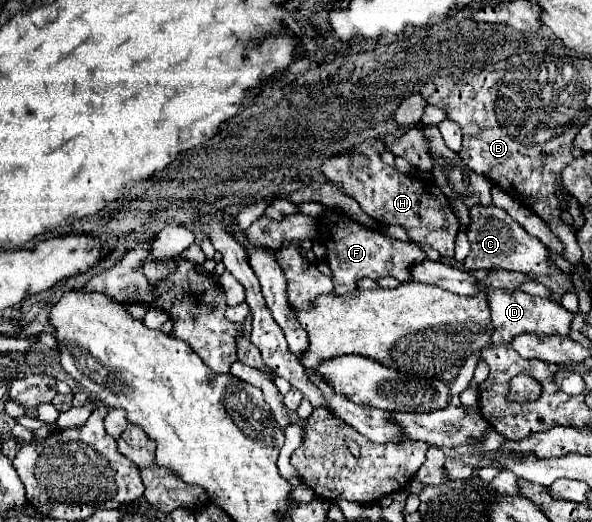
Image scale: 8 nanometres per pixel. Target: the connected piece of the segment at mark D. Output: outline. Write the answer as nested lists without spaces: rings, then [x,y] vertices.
[[[488,290],[488,302],[490,302],[490,312],[492,312],[492,322],[494,322],[494,334],[492,334],[492,344],[508,344],[514,336],[520,334],[538,334],[538,336],[568,336],[570,334],[570,324],[574,318],[574,312],[568,312],[562,308],[558,302],[540,298],[540,296],[530,296],[522,290],[508,292],[508,290]]]

